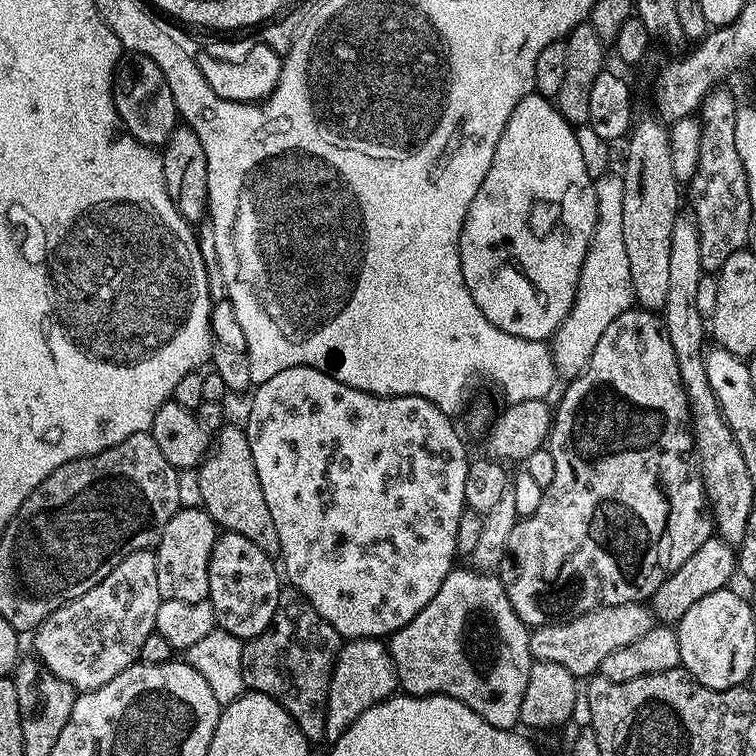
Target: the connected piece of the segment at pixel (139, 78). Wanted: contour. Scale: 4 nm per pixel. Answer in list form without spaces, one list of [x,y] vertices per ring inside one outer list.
[[[124,54],[112,73],[112,101],[123,129],[139,144],[163,146],[168,135],[177,127],[176,103],[162,70],[148,56]]]

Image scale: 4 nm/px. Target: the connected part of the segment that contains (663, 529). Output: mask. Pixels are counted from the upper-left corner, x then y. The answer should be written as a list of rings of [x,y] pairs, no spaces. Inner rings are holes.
[[[629,310],[623,312],[610,326],[606,326],[606,334],[598,338],[598,346],[594,346],[594,354],[584,371],[567,385],[560,405],[555,405],[552,430],[548,433],[546,447],[554,458],[554,482],[544,489],[544,497],[534,510],[534,514],[517,520],[510,530],[507,553],[498,567],[500,581],[518,618],[529,626],[551,624],[565,618],[581,616],[602,608],[605,604],[635,604],[647,601],[662,586],[665,578],[672,575],[674,569],[682,566],[702,542],[713,535],[713,515],[709,507],[700,507],[700,484],[692,480],[692,472],[688,472],[688,430],[685,427],[685,409],[687,394],[681,387],[677,377],[674,347],[670,344],[663,319],[652,310]]]

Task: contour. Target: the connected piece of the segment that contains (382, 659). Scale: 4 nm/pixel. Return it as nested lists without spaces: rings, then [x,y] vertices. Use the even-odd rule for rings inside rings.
[[[352,638],[341,647],[336,654],[336,661],[332,663],[332,673],[328,678],[328,697],[324,702],[324,736],[335,738],[343,734],[356,719],[370,706],[380,704],[397,691],[396,667],[392,665],[385,641],[380,638]]]

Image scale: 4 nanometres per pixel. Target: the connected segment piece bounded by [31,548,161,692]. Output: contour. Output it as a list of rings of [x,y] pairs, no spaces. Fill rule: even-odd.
[[[147,548],[129,552],[109,567],[106,578],[102,578],[86,594],[55,608],[31,633],[35,659],[49,672],[74,690],[88,692],[92,688],[110,682],[122,670],[126,670],[140,655],[140,643],[154,630],[156,611],[161,599],[156,581],[156,554]]]

